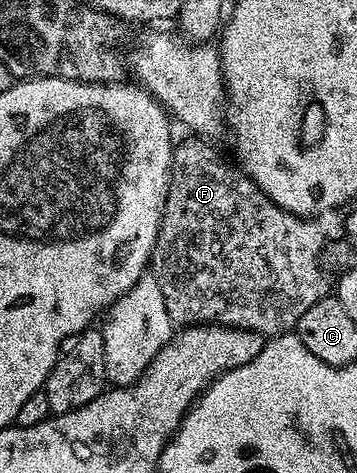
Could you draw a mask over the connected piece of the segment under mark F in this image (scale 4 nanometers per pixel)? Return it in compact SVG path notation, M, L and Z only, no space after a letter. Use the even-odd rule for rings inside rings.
M188 137L189 139L185 139L176 144L173 149L173 169L169 172L169 192L167 193L167 197L165 198L165 204L163 205L163 213L161 214L161 224L159 225L159 233L157 234L157 244L155 245L155 249L153 250L153 257L151 260L151 274L155 277L155 281L159 281L159 293L163 293L163 305L167 305L167 313L171 317L171 321L181 329L186 327L200 327L202 325L216 325L219 327L238 327L243 331L254 331L255 333L259 333L263 337L272 337L275 335L288 335L290 332L296 328L297 322L299 321L299 317L303 317L303 313L307 313L307 309L311 309L311 305L315 305L315 301L319 301L320 299L326 298L330 294L331 291L331 279L329 283L329 279L327 276L321 272L321 250L325 247L325 235L320 231L319 228L316 227L314 220L309 217L302 217L300 215L296 215L295 213L291 213L287 209L283 209L279 205L275 205L275 201L271 201L271 197L269 195L263 194L259 189L259 185L255 185L253 180L249 178L248 175L245 174L244 170L232 167L229 163L224 163L223 160L217 156L217 151L212 147L212 142L206 141L201 137Z

